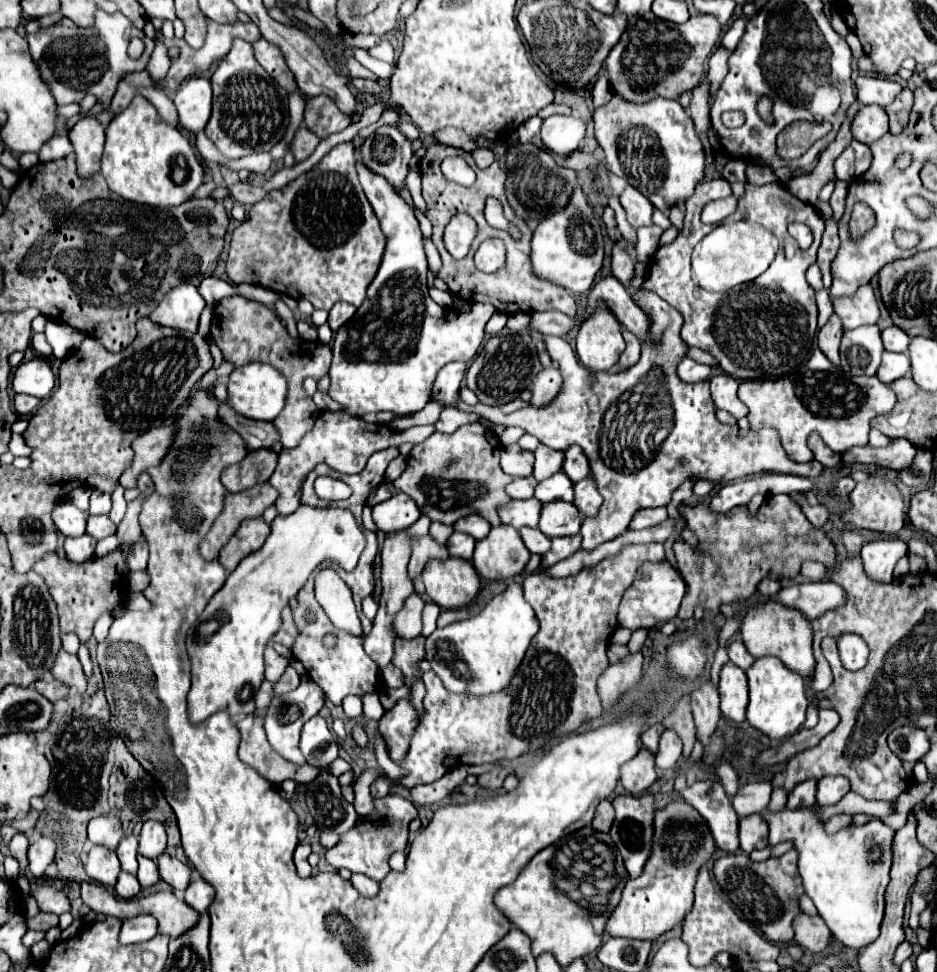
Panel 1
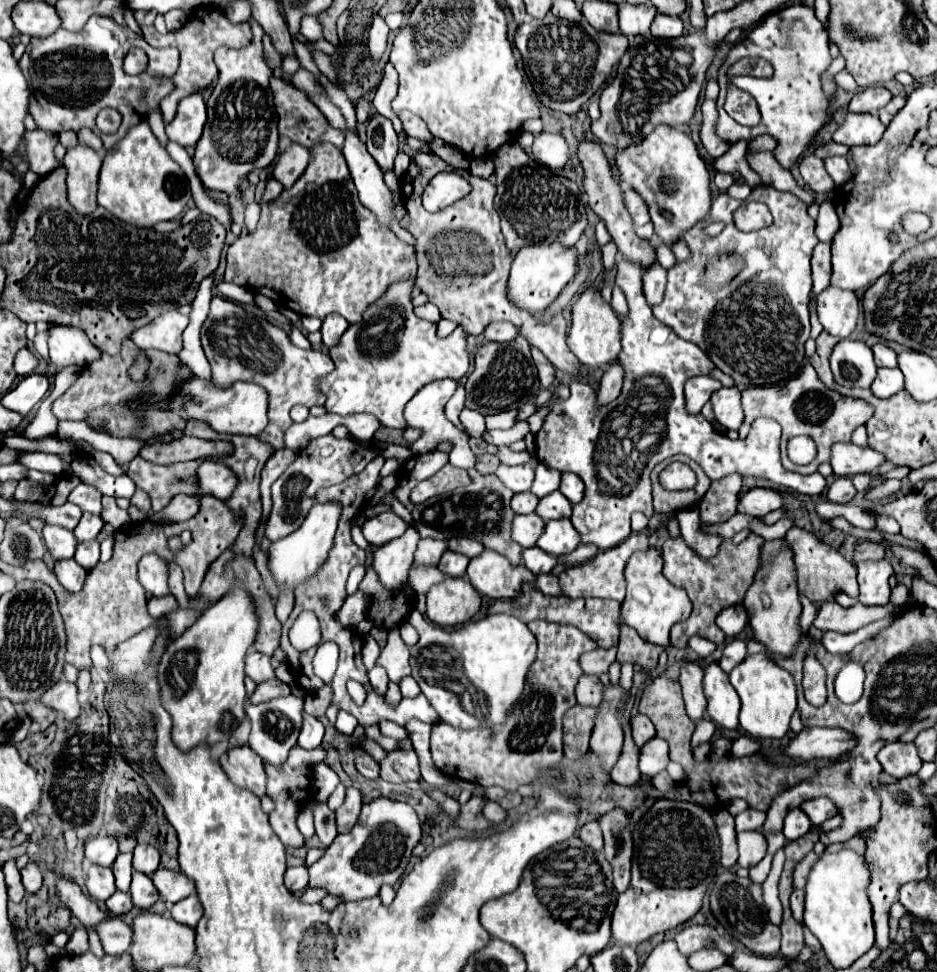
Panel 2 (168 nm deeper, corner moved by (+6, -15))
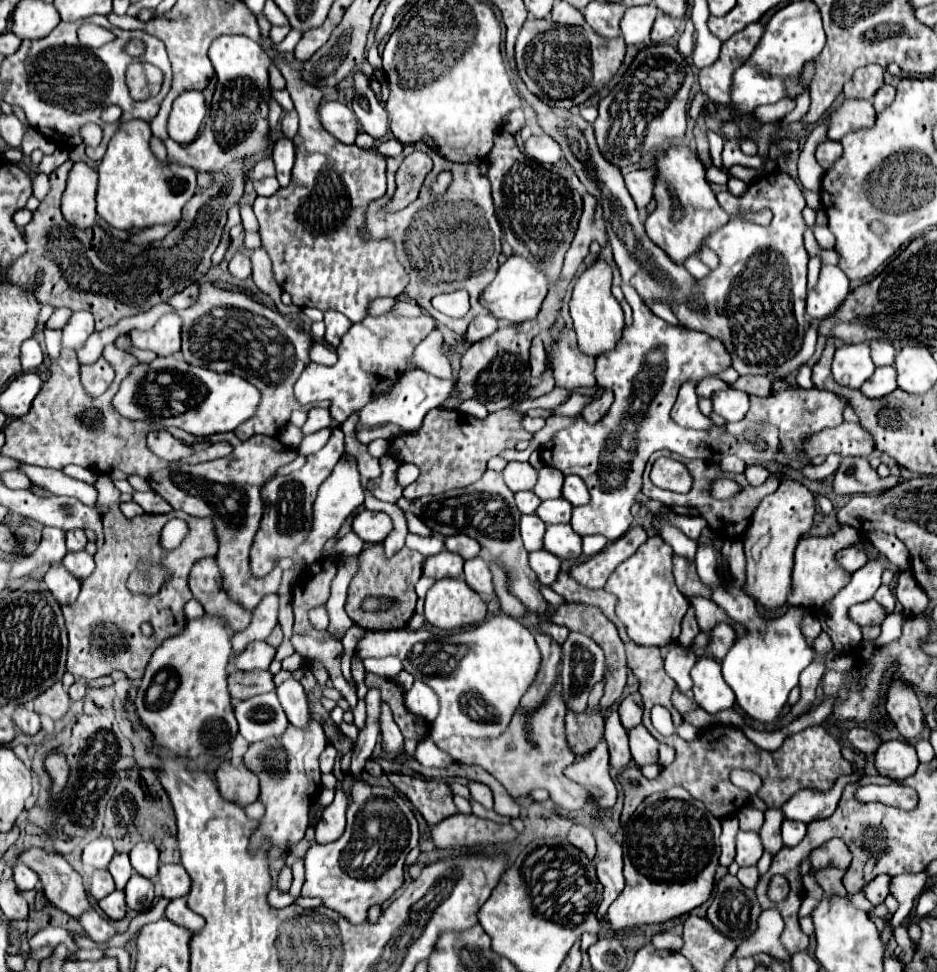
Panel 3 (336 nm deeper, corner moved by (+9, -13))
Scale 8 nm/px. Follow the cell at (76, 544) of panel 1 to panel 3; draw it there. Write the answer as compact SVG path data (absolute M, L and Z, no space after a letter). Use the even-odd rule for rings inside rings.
M62 564L50 566L50 570L44 576L44 584L60 604L74 602L80 592L80 580L74 574L68 574L68 570Z

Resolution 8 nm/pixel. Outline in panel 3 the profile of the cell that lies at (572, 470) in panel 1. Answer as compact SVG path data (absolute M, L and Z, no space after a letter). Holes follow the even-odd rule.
M566 476L564 486L562 486L562 496L572 504L572 506L584 506L590 500L588 488L584 486L584 480L580 476Z

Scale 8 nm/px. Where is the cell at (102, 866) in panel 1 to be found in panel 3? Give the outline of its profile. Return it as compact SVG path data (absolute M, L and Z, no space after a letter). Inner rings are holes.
M104 868L104 870L96 870L92 874L92 880L90 880L90 894L100 900L104 896L108 896L110 892L114 892L114 880L110 876L110 872Z

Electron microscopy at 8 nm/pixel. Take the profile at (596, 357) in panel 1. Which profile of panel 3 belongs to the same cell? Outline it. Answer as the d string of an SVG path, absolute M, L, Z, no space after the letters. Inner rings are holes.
M596 262L594 266L590 266L588 270L584 270L580 274L580 278L574 284L572 298L570 298L570 316L574 320L578 350L592 358L612 352L618 346L618 342L622 340L624 312L622 312L618 300L612 296L610 286L612 286L610 266L606 262Z

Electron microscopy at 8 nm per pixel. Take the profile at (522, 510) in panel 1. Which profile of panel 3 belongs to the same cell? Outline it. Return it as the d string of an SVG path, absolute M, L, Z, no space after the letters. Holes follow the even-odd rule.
M532 514L532 516L522 516L522 518L520 518L520 532L522 532L524 548L526 548L528 552L542 548L544 522L542 522L536 514Z

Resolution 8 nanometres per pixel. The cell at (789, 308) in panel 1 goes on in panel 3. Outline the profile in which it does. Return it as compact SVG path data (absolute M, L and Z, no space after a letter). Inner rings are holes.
M768 172L754 180L748 190L742 196L734 196L730 192L718 192L716 194L720 206L732 214L732 220L726 226L720 226L708 238L704 240L704 246L714 250L720 258L720 264L716 270L712 270L706 278L698 280L692 288L692 296L702 300L702 308L692 306L694 298L688 298L688 302L676 302L670 300L670 310L678 318L680 326L706 332L712 338L718 338L724 348L728 350L732 358L732 368L738 374L774 374L786 360L794 358L804 340L806 332L806 318L804 318L804 306L806 306L806 264L808 254L804 248L804 232L806 222L802 218L802 210L806 206L802 198L800 186L784 172ZM770 208L774 218L770 226L756 226L748 224L738 218L738 210L760 210Z

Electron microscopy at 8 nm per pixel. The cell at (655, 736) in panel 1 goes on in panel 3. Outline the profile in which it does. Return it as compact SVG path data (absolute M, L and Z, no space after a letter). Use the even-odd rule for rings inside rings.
M636 692L636 694L630 694L630 696L626 696L624 700L622 700L622 704L620 704L620 720L622 720L622 726L626 728L626 730L632 730L632 728L636 728L636 726L640 726L642 724L642 700L640 700L640 694Z

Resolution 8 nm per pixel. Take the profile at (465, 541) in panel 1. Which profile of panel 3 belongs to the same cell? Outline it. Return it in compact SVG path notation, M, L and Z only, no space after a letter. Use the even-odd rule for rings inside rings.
M442 550L436 556L428 556L424 562L424 576L432 576L432 578L444 578L444 576L462 576L462 566L464 566L464 558L460 554Z

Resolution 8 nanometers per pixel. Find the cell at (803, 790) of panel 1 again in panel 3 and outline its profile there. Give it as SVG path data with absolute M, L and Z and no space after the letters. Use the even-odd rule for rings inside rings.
M786 818L782 822L782 840L786 846L796 846L806 836L806 824Z

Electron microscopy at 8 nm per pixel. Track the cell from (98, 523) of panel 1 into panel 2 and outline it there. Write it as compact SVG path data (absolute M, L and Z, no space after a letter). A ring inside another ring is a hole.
M91 540L91 542L79 544L75 552L75 562L87 570L95 568L95 564L99 562L99 542Z

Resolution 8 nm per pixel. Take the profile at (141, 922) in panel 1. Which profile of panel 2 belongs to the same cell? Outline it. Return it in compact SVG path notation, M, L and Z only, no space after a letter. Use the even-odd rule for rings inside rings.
M107 918L103 924L97 924L93 928L103 944L103 950L111 956L121 956L131 946L133 930L119 918Z

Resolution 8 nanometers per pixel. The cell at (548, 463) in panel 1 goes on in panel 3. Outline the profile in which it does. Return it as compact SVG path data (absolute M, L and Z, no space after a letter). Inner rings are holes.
M542 466L538 470L538 482L532 490L542 500L560 498L562 496L562 482L564 482L564 474L560 474L560 470L556 470L552 466Z

